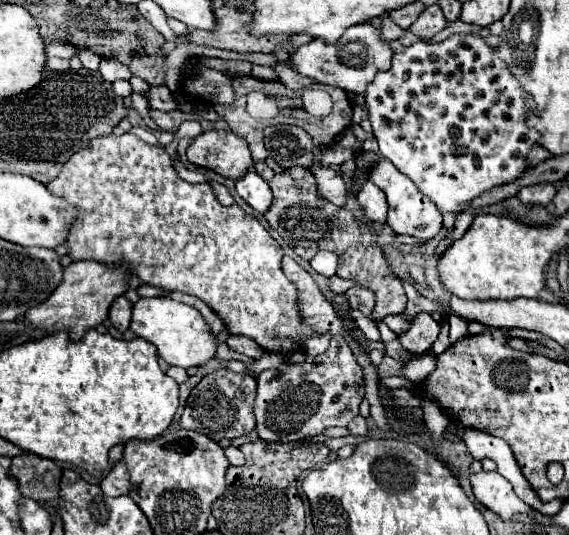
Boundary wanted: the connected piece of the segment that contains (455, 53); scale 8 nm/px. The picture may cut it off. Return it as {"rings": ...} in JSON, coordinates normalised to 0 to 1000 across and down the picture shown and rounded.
{"rings":[[[793,65],[786,69],[782,77],[775,80],[743,80],[743,77],[733,77],[726,80],[722,88],[715,88],[708,99],[694,99],[691,107],[691,121],[684,133],[670,133],[663,136],[659,151],[645,163],[645,178],[641,178],[641,189],[645,189],[645,200],[649,200],[649,226],[656,234],[656,249],[663,256],[663,267],[666,267],[666,282],[677,297],[684,297],[708,327],[715,327],[743,364],[750,364],[772,394],[789,394],[796,402],[807,402],[814,391],[814,383],[821,383],[828,372],[842,368],[845,361],[873,350],[873,346],[884,346],[884,342],[898,342],[905,338],[923,316],[923,290],[926,282],[944,271],[944,245],[940,241],[930,241],[923,234],[923,200],[937,200],[937,185],[919,170],[916,155],[898,140],[895,125],[877,110],[877,103],[870,99],[866,88],[859,88],[845,69],[835,69],[835,65]]]}

